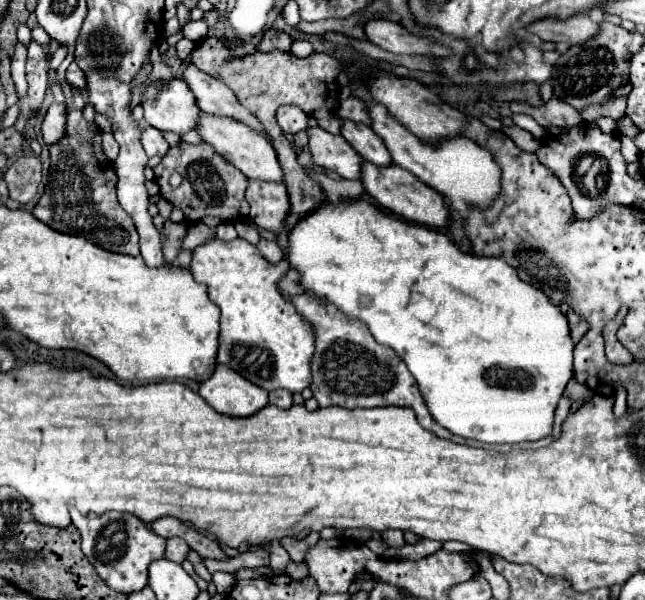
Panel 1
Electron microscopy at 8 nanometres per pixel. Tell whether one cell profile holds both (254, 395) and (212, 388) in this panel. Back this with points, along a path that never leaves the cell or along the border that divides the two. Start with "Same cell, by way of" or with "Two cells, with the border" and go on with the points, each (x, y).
Same cell, by way of (228, 378)

